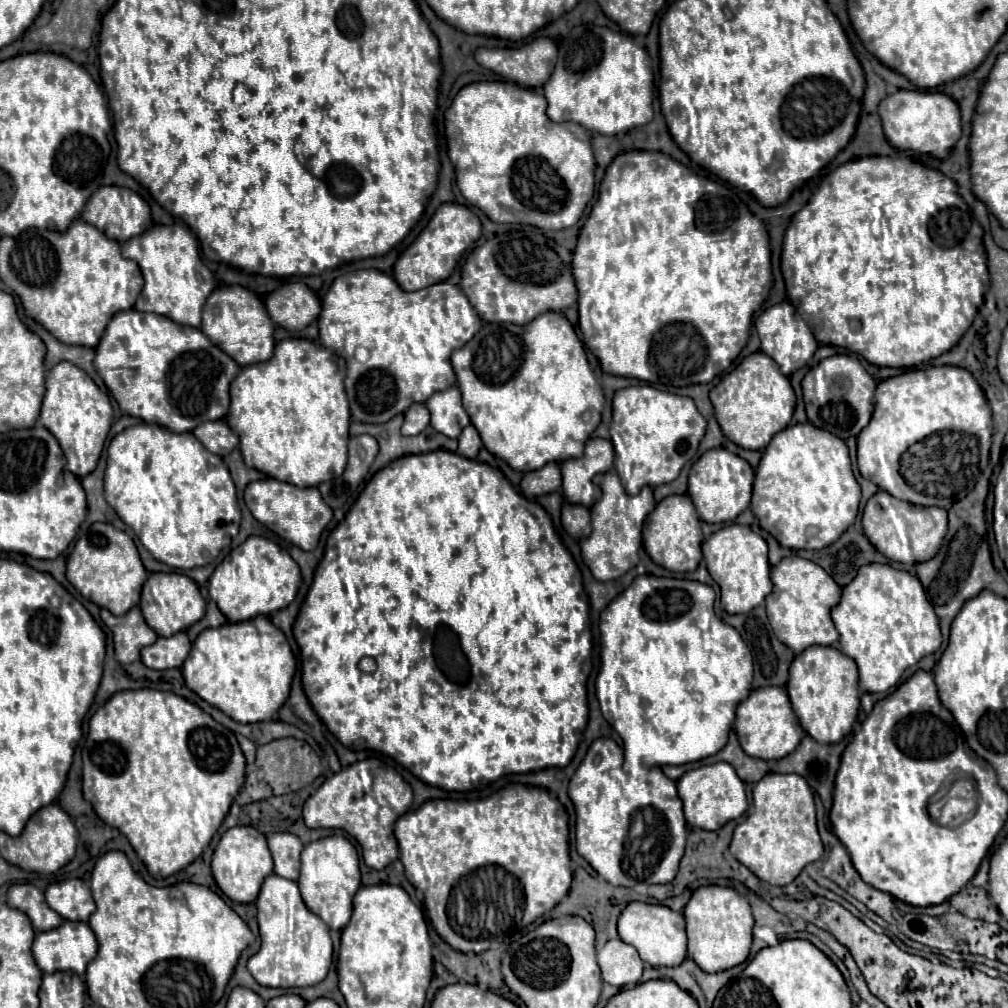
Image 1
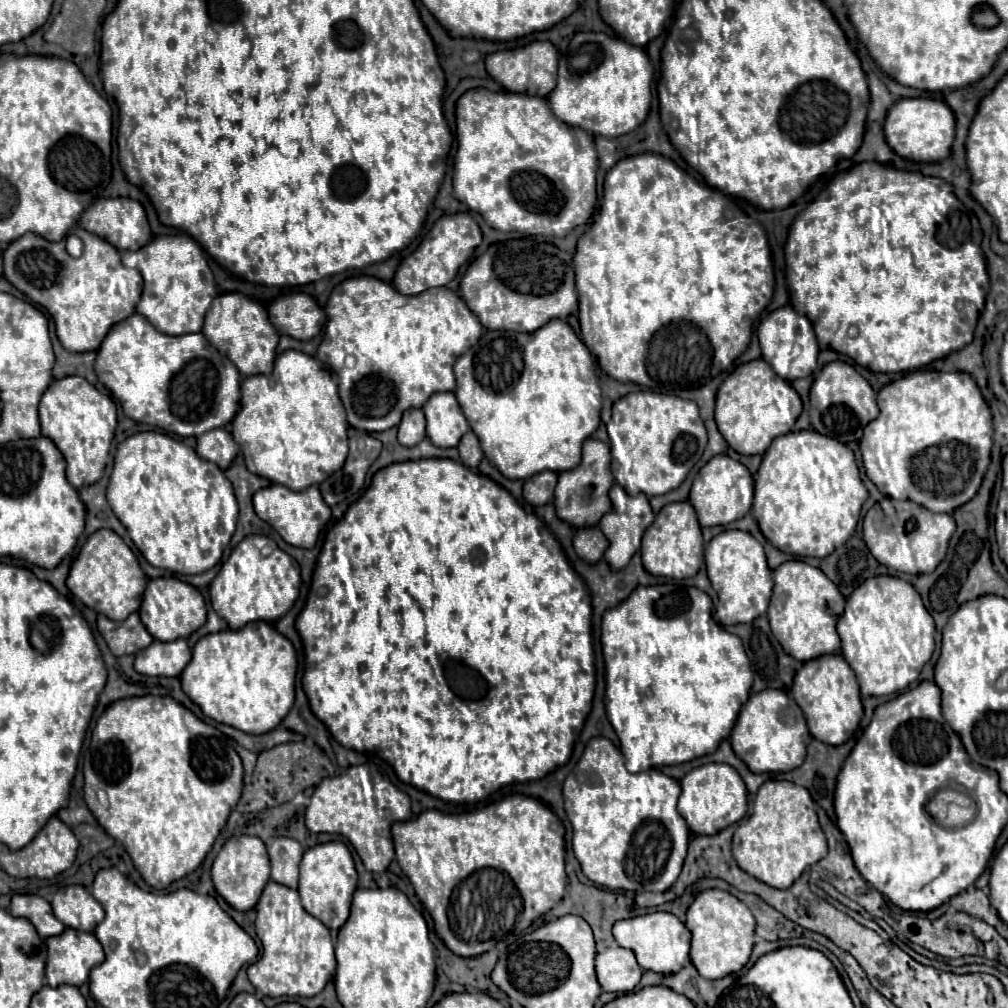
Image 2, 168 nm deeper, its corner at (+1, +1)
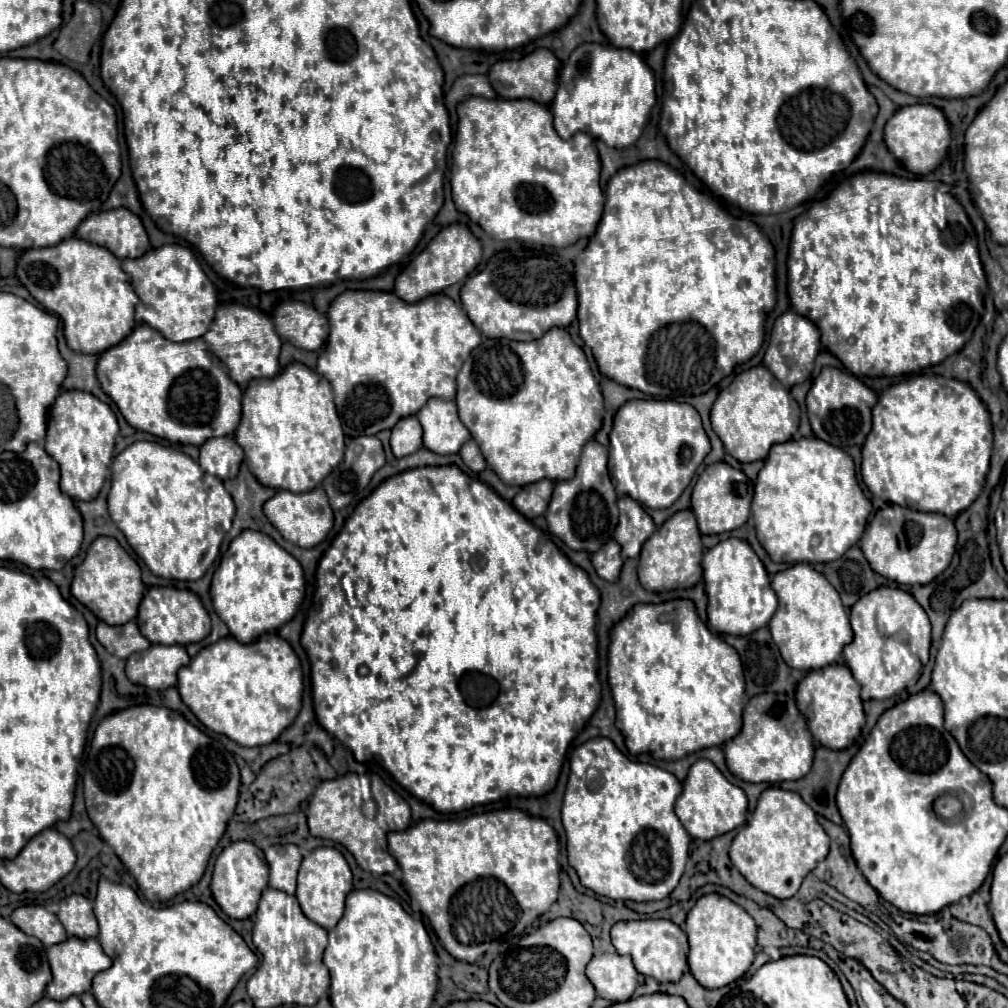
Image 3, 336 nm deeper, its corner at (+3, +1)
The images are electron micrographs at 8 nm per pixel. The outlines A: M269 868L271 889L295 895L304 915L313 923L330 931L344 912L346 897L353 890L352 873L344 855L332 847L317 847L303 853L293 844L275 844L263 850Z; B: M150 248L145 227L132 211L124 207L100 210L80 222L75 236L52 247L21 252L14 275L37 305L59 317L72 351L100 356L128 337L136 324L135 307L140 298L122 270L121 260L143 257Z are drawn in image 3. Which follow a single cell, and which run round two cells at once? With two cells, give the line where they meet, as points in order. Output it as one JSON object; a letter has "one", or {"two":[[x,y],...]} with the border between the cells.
{"A":{"two":[[304,853],[297,871],[294,894]]},"B":{"two":[[75,236],[93,244],[104,246],[120,260]]}}

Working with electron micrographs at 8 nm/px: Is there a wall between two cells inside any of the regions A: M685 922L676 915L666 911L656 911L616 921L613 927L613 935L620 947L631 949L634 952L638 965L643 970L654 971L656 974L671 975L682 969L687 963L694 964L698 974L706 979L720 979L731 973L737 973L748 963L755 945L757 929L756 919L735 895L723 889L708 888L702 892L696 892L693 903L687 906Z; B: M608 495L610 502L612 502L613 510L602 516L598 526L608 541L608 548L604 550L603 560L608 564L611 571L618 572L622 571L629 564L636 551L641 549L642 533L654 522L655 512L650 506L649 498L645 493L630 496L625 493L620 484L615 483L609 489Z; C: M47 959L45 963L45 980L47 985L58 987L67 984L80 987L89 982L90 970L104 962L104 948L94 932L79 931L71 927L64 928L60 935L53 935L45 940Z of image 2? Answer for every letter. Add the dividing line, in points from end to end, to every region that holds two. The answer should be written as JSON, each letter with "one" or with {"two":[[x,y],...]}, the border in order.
{"A":{"two":[[685,922],[685,926],[690,933],[690,948],[688,952],[690,962]]},"B":"one","C":"one"}

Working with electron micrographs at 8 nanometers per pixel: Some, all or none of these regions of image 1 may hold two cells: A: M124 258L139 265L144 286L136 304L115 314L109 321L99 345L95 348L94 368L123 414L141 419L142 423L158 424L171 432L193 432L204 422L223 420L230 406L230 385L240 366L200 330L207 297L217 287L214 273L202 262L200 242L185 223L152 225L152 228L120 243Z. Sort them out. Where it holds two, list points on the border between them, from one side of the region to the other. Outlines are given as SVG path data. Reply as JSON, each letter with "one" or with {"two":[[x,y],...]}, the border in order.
{"A":{"two":[[133,307],[140,311],[164,315],[180,325],[190,325],[199,328]]}}

